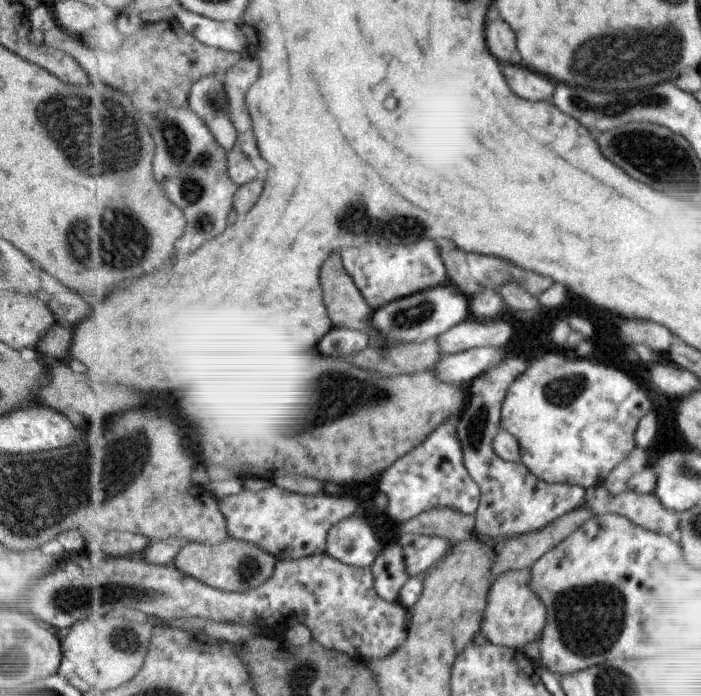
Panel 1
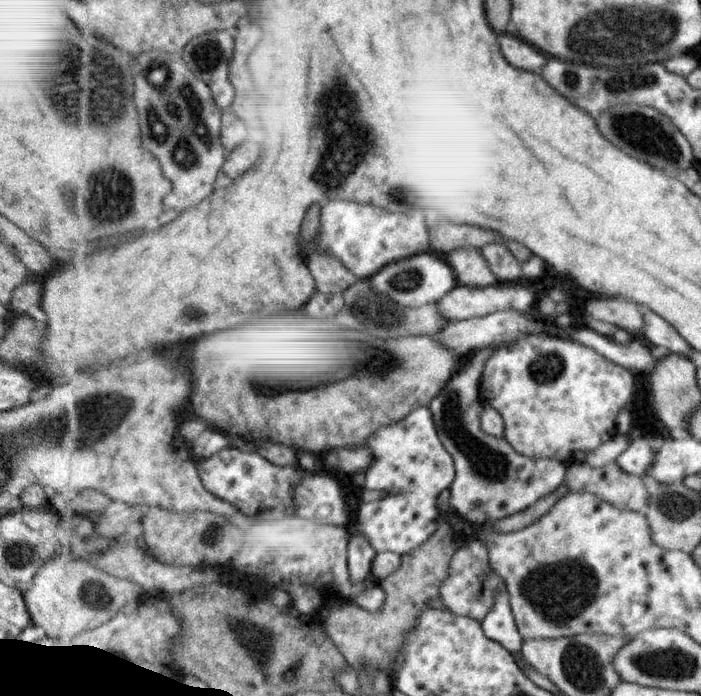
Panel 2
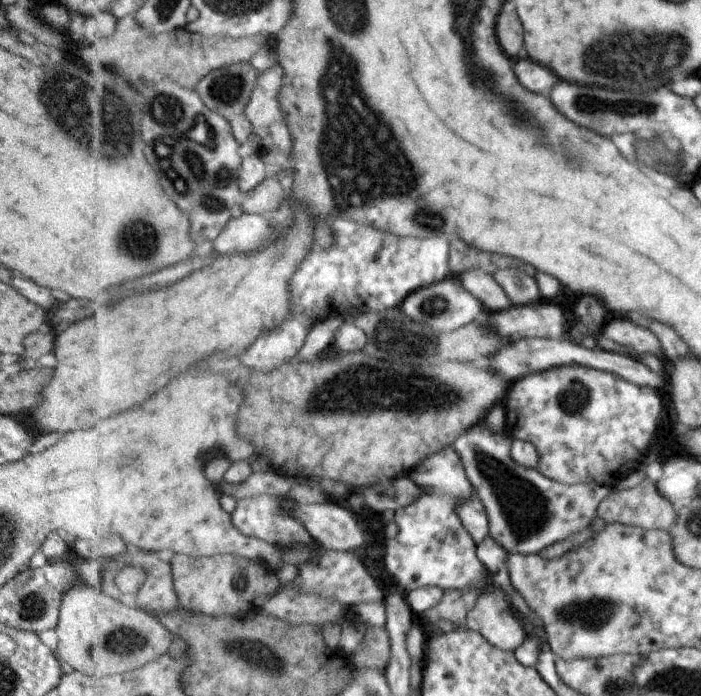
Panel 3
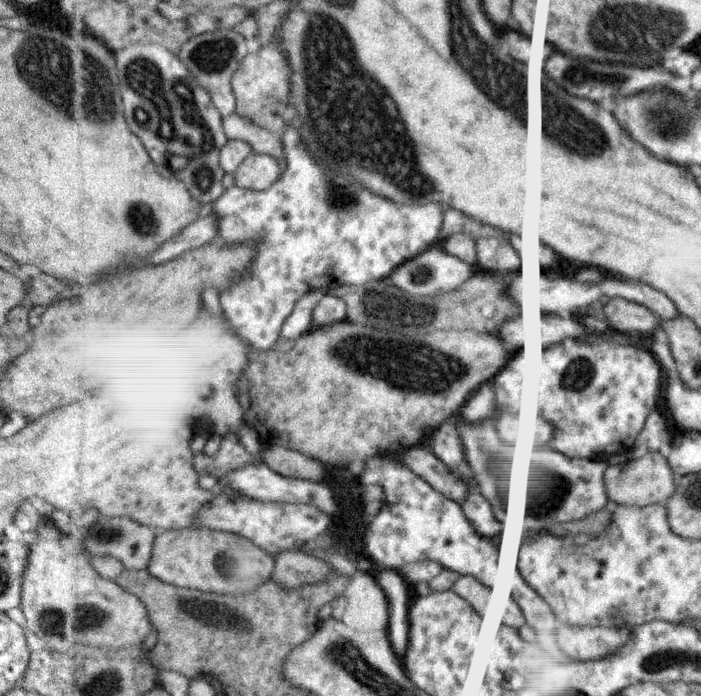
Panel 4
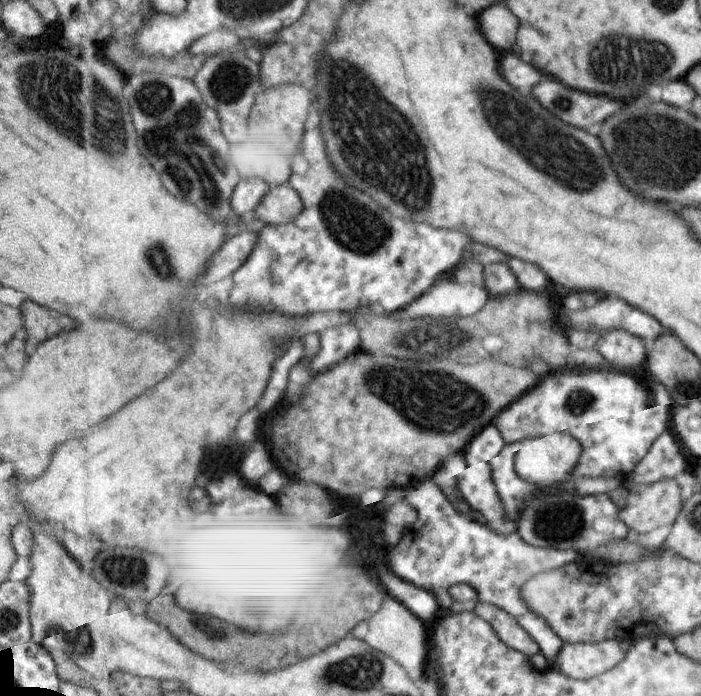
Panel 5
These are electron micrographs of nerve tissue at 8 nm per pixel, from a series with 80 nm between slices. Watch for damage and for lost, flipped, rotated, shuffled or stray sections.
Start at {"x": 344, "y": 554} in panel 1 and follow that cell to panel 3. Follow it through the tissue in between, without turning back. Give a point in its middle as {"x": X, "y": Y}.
{"x": 340, "y": 530}

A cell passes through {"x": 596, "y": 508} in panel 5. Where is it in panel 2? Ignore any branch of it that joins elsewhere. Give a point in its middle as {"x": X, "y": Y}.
{"x": 493, "y": 482}

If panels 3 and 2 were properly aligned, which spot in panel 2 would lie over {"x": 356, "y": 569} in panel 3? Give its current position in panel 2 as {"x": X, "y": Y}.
{"x": 326, "y": 535}

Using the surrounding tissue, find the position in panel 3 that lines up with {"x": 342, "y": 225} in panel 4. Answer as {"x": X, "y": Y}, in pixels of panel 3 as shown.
{"x": 361, "y": 253}

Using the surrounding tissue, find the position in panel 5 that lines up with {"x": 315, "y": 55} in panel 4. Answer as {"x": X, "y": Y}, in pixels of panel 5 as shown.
{"x": 324, "y": 86}

